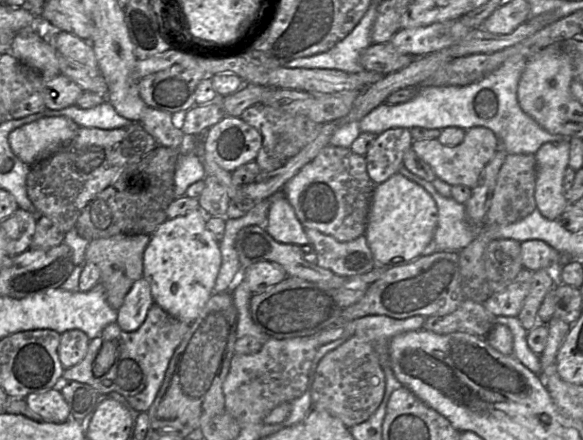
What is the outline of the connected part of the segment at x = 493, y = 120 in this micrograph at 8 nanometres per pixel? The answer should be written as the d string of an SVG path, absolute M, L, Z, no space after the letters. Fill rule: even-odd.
M515 56L498 69L468 85L419 86L412 99L399 104L383 102L359 120L360 132L378 135L390 128L423 127L443 129L460 127L467 130L482 126L494 132L508 154L535 154L547 142L567 139L542 128L519 106L517 89L527 60Z

